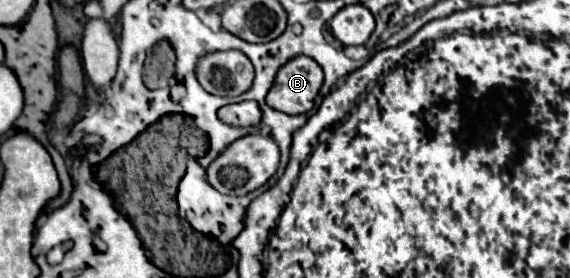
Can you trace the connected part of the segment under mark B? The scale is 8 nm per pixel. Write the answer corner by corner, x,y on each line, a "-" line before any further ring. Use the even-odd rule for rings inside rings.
306,55
292,57
276,73
274,87
266,95
266,103
288,115
306,113
314,107
314,97
318,95
322,81
322,67
314,59

